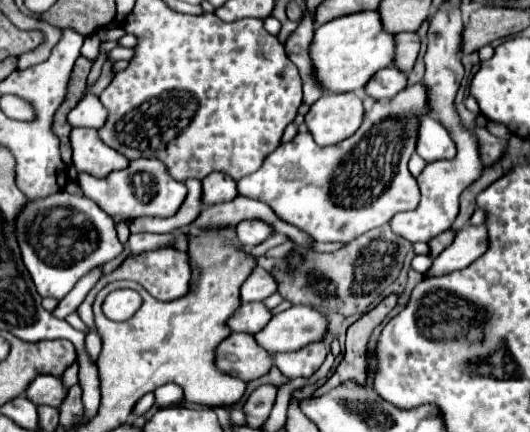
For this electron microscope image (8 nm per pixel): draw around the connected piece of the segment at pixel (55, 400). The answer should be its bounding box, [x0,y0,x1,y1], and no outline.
[23,375,65,407]

